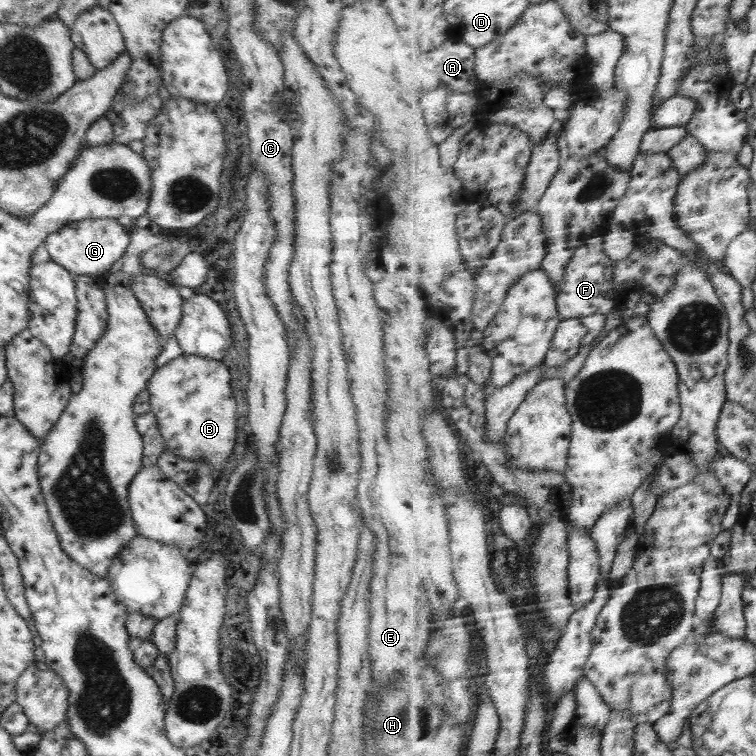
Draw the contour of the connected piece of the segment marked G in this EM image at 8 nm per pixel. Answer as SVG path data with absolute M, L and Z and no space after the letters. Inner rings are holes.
M115 218L86 219L61 226L44 242L52 262L62 266L73 276L103 276L126 252L130 243L129 232Z

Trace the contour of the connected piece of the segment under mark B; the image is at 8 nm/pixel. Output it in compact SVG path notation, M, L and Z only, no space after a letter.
M182 354L164 364L154 372L148 384L151 413L157 418L160 434L166 450L181 456L203 460L218 474L218 483L223 481L228 457L232 454L236 440L236 400L232 394L231 375L222 361L196 355Z

